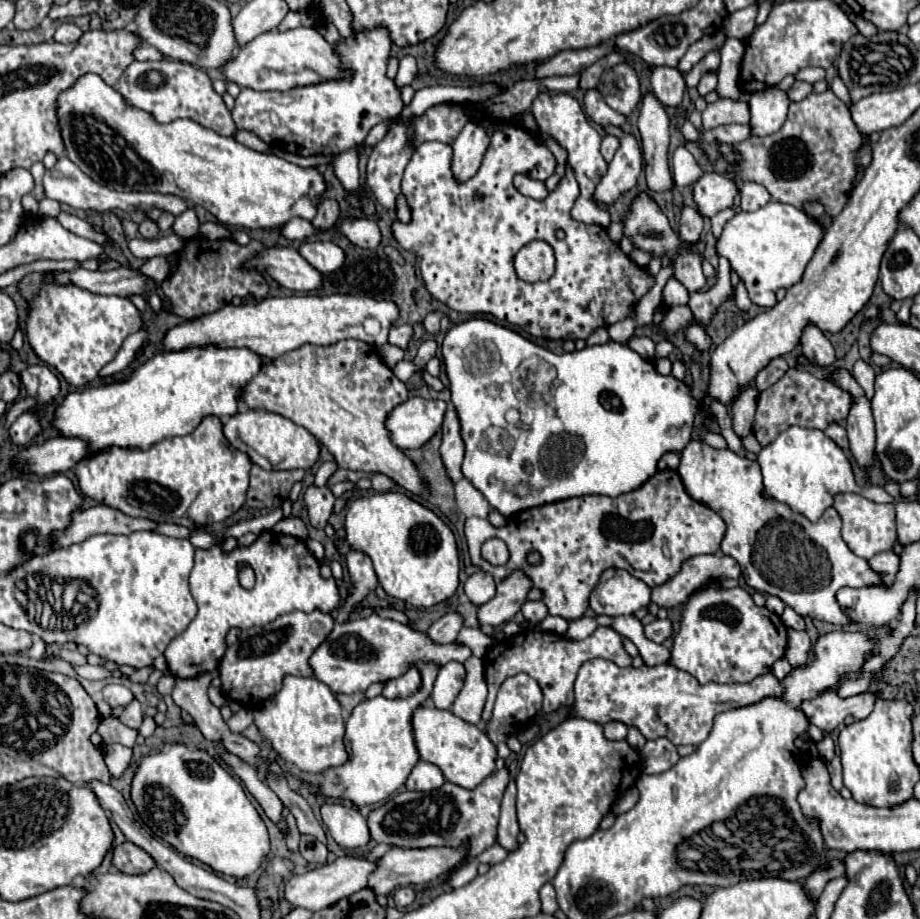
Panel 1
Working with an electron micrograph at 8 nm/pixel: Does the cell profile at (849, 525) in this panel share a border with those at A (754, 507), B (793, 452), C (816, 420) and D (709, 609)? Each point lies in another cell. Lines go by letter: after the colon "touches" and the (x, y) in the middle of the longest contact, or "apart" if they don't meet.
A: touches (844, 539)
B: touches (838, 493)
C: apart
D: apart

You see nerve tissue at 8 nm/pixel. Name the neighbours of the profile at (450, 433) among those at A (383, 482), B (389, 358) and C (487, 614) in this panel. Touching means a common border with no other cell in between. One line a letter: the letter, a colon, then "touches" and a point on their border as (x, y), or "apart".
A: apart
B: apart
C: apart

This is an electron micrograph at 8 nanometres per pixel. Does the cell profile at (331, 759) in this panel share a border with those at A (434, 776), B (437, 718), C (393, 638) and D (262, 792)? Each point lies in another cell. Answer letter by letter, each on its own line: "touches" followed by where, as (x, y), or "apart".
A: apart
B: apart
C: touches (324, 684)
D: apart

